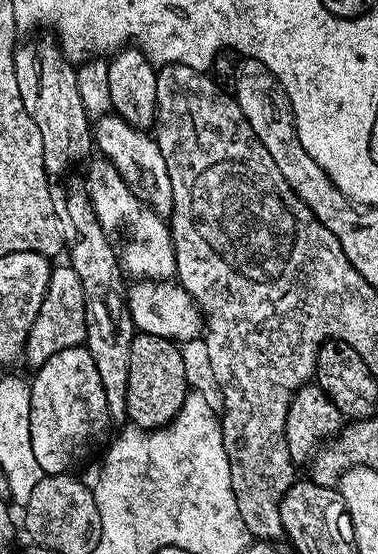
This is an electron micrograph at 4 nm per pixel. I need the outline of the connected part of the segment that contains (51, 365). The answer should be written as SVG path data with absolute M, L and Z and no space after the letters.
M66 347L45 365L41 365L34 372L35 379L30 380L31 385L31 412L29 413L29 433L33 441L33 457L37 457L37 465L41 465L44 475L62 475L70 472L103 438L106 440L107 427L111 423L110 413L107 411L105 390L101 387L100 374L93 363L86 347Z

